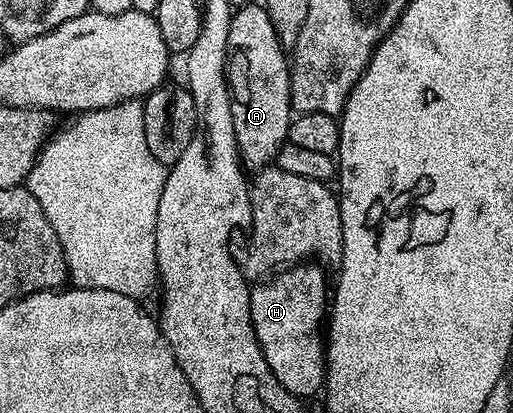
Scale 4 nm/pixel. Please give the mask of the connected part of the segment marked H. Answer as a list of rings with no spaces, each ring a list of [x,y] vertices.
[[[301,261],[275,272],[267,281],[257,282],[250,290],[250,321],[254,325],[254,333],[256,334],[258,345],[262,349],[262,357],[266,357],[266,365],[270,365],[270,373],[274,373],[274,377],[278,377],[278,385],[282,385],[282,389],[286,389],[290,394],[297,397],[305,397],[304,395],[319,396],[324,385],[326,374],[326,339],[322,334],[322,324],[325,322],[326,312],[330,307],[330,279],[324,276],[323,270],[325,271],[325,268],[319,262]]]

